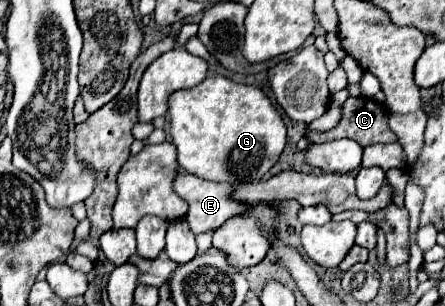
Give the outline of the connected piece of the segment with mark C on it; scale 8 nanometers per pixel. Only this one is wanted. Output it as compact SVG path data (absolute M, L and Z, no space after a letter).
M349 97L343 105L343 119L333 131L317 133L307 129L307 135L313 143L347 138L357 141L361 147L397 141L395 133L387 127L387 109L367 97Z

